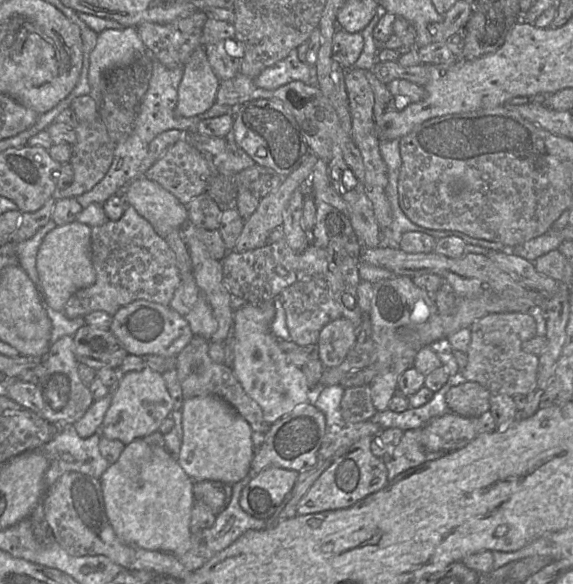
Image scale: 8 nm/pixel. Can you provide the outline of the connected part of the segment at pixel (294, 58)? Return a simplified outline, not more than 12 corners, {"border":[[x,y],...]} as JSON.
{"border":[[293,49],[254,82],[275,90],[292,81],[310,84],[311,65]]}

